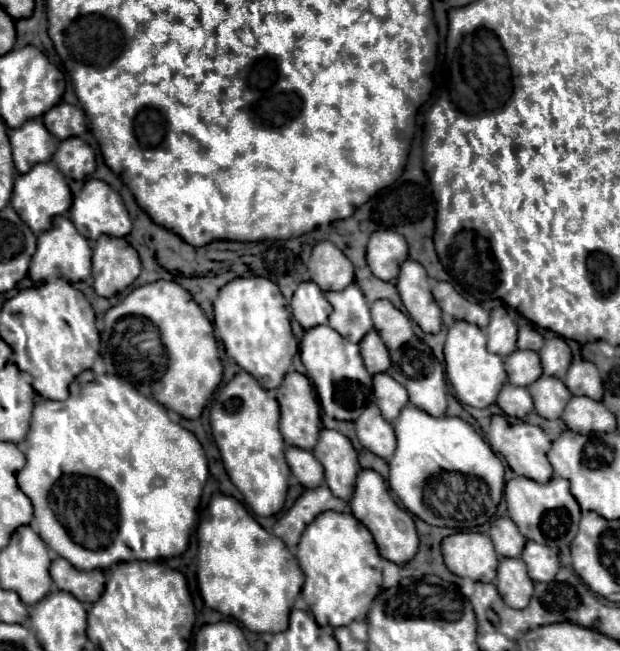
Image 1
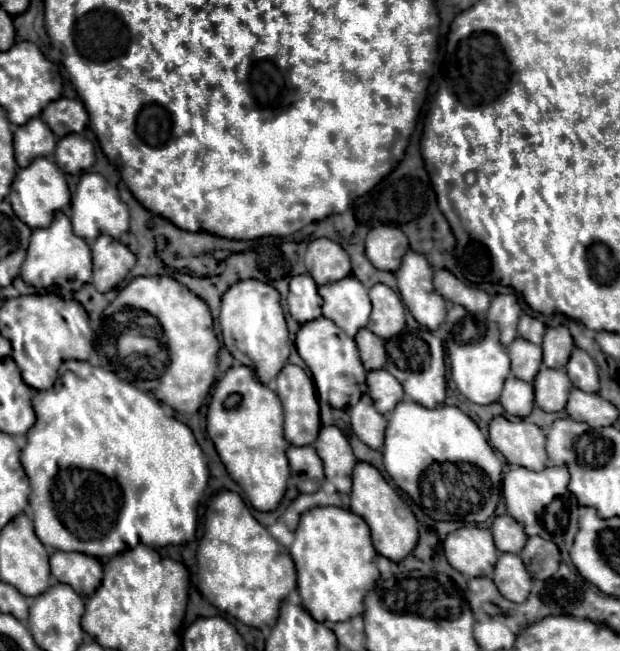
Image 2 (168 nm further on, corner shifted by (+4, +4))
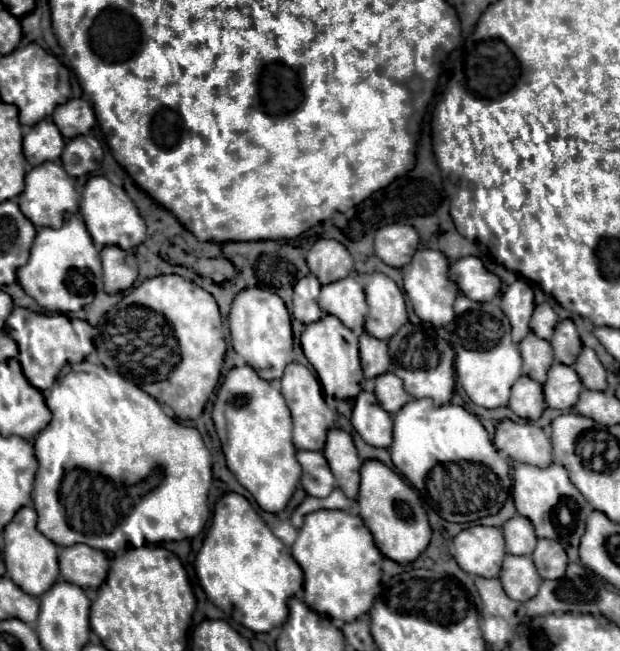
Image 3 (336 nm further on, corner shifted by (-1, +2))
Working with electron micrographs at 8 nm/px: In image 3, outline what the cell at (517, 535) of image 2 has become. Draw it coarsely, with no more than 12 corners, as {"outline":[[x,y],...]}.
{"outline":[[525,516],[503,526],[509,554],[533,554],[537,536]]}

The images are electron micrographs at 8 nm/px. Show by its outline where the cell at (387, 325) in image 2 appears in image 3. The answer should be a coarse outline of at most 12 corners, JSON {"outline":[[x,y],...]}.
{"outline":[[383,272],[361,276],[365,332],[389,340],[405,322],[405,296]]}

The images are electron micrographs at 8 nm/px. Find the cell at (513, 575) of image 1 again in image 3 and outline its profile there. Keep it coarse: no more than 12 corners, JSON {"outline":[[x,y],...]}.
{"outline":[[505,556],[499,580],[517,602],[541,584],[531,556]]}

